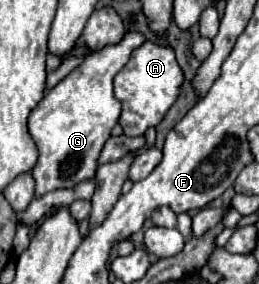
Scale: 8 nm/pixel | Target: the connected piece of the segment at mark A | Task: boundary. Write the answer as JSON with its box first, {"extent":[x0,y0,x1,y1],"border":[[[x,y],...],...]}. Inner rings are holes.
{"extent":[115,40,183,136],"border":[[[147,40],[143,46],[133,50],[127,66],[115,76],[115,96],[123,104],[119,124],[123,126],[125,136],[141,136],[149,126],[157,126],[177,100],[181,84],[183,70],[169,44],[155,44]]]}

